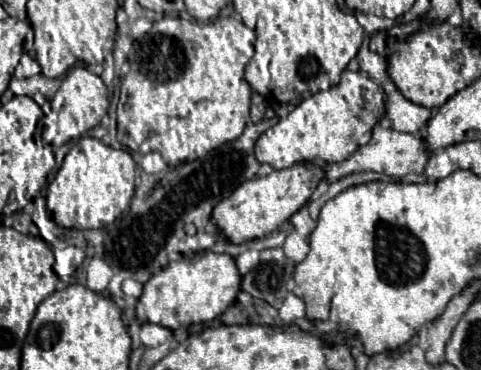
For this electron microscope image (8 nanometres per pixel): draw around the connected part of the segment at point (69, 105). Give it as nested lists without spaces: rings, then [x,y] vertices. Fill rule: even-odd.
[[[76,66],[66,74],[50,105],[51,112],[42,118],[44,123],[42,136],[47,144],[59,147],[74,138],[80,138],[90,128],[100,124],[108,110],[108,88],[100,76],[86,70],[84,66]]]

